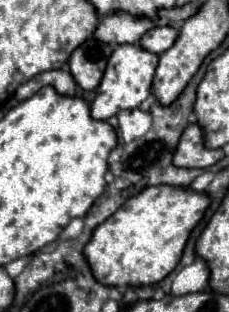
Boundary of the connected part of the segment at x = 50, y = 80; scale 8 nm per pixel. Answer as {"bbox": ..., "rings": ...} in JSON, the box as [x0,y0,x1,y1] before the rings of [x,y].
{"bbox":[16,70,76,100],"rings":[[[48,70],[48,72],[42,72],[38,76],[34,76],[32,80],[28,80],[26,84],[22,84],[18,90],[16,90],[16,98],[18,100],[26,100],[28,96],[36,94],[40,88],[44,86],[54,86],[60,94],[68,94],[72,96],[76,92],[76,82],[72,78],[72,74],[68,70]]]}

